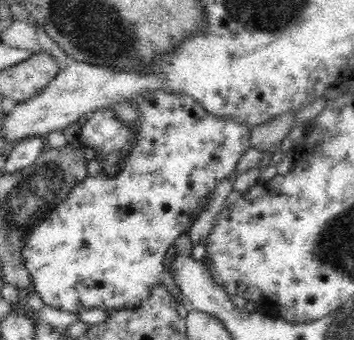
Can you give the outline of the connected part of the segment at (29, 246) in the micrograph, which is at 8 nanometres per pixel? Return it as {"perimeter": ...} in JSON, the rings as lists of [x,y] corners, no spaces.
{"perimeter":[[[153,91],[152,93],[145,93],[138,99],[135,106],[137,110],[137,117],[132,124],[133,138],[130,144],[130,149],[126,157],[115,158],[120,167],[119,171],[109,176],[105,172],[97,173],[94,176],[87,175],[85,180],[75,185],[75,188],[69,192],[69,196],[59,204],[57,208],[51,210],[39,224],[35,224],[27,236],[25,236],[23,247],[23,259],[25,259],[25,267],[29,271],[29,275],[34,283],[32,289],[37,292],[40,298],[47,306],[54,306],[64,310],[65,312],[72,312],[79,314],[83,310],[91,310],[91,308],[99,308],[101,310],[121,310],[123,308],[137,308],[141,300],[145,300],[151,290],[161,284],[161,276],[164,275],[165,259],[168,250],[174,246],[175,241],[183,233],[189,233],[194,222],[198,218],[198,212],[204,210],[206,203],[210,200],[209,195],[217,188],[217,184],[221,180],[225,180],[235,172],[239,158],[249,150],[251,147],[251,127],[225,119],[225,117],[218,117],[215,114],[209,113],[203,105],[197,103],[193,97],[189,95],[177,95],[173,92]]]}

